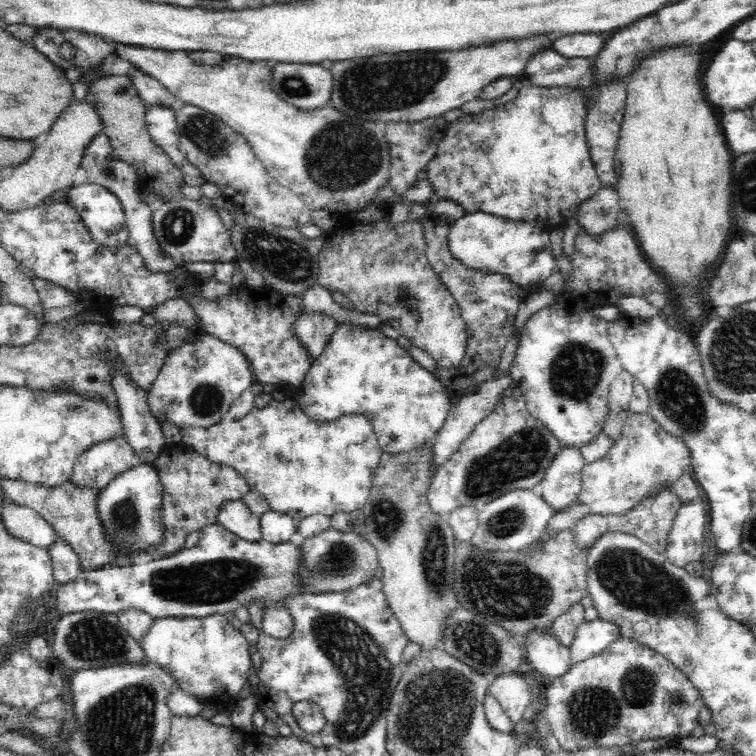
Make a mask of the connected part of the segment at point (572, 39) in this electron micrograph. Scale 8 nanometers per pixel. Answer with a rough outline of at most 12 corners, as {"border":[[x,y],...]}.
{"border":[[598,33],[556,36],[565,57],[595,58],[605,47]]}

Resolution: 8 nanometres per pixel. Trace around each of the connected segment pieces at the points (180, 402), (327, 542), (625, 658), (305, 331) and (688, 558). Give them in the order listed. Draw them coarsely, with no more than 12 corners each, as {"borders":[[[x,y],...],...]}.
{"borders":[[[215,336],[169,353],[147,404],[154,418],[207,426],[256,381]],[[335,528],[299,546],[296,585],[352,591],[379,568],[362,534]],[[622,637],[544,681],[559,748],[690,737],[705,707]],[[304,311],[293,329],[317,359],[337,326],[332,315]],[[693,497],[675,513],[664,553],[678,567],[702,558],[707,514]]]}

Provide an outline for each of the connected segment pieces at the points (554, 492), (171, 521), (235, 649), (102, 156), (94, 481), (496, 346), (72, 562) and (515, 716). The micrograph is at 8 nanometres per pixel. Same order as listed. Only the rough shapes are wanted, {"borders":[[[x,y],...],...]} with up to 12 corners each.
{"borders":[[[562,447],[541,480],[555,511],[577,502],[585,463],[581,449]],[[184,442],[154,460],[164,538],[130,559],[165,559],[251,490]],[[226,615],[154,618],[140,644],[204,704],[238,702],[250,644]],[[110,140],[89,142],[80,167],[90,183],[121,201],[129,241],[154,273],[174,271],[175,257],[154,235],[153,210],[136,171]],[[125,435],[77,456],[78,487],[103,489],[141,463]],[[449,217],[420,218],[431,268],[453,293],[467,349],[435,378],[454,406],[490,379],[525,293],[450,252]],[[58,540],[49,549],[56,586],[82,571],[81,556]],[[502,674],[489,693],[514,724],[532,698],[525,675]]]}

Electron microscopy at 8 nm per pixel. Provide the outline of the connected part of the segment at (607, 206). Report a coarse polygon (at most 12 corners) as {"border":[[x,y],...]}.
{"border":[[601,187],[575,209],[580,229],[597,237],[623,216],[615,188]]}

